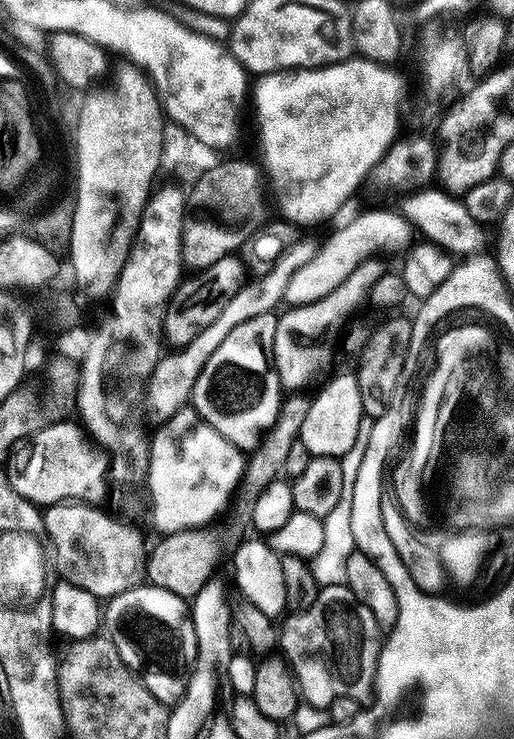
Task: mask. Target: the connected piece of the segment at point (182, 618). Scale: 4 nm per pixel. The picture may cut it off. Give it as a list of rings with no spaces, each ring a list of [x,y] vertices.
[[[140,582],[107,601],[102,624],[120,653],[137,652],[146,663],[156,664],[148,673],[143,673],[146,690],[164,704],[177,704],[184,693],[186,672],[176,664],[188,666],[196,658],[196,635],[189,601],[152,583]]]

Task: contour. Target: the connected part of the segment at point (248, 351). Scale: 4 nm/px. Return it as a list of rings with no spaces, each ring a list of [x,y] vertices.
[[[267,312],[250,318],[250,322],[242,322],[242,326],[234,326],[222,346],[210,354],[206,366],[202,366],[202,374],[198,374],[198,382],[194,382],[191,407],[222,438],[245,454],[260,448],[280,414],[282,385],[274,356],[276,322],[277,317]]]

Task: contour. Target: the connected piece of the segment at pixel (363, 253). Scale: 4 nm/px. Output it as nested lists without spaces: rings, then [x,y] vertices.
[[[376,208],[373,212],[364,212],[361,216],[354,217],[349,224],[344,224],[329,234],[328,241],[325,239],[321,243],[314,258],[310,258],[310,262],[306,262],[302,270],[294,270],[294,278],[290,278],[286,285],[283,303],[298,308],[303,304],[318,302],[318,298],[326,298],[326,294],[330,294],[330,290],[338,290],[338,286],[342,286],[342,282],[346,282],[346,278],[350,278],[350,274],[354,274],[354,270],[362,266],[362,262],[377,257],[386,248],[403,249],[413,239],[412,234],[414,235],[414,228],[396,210],[387,212],[384,208]]]

